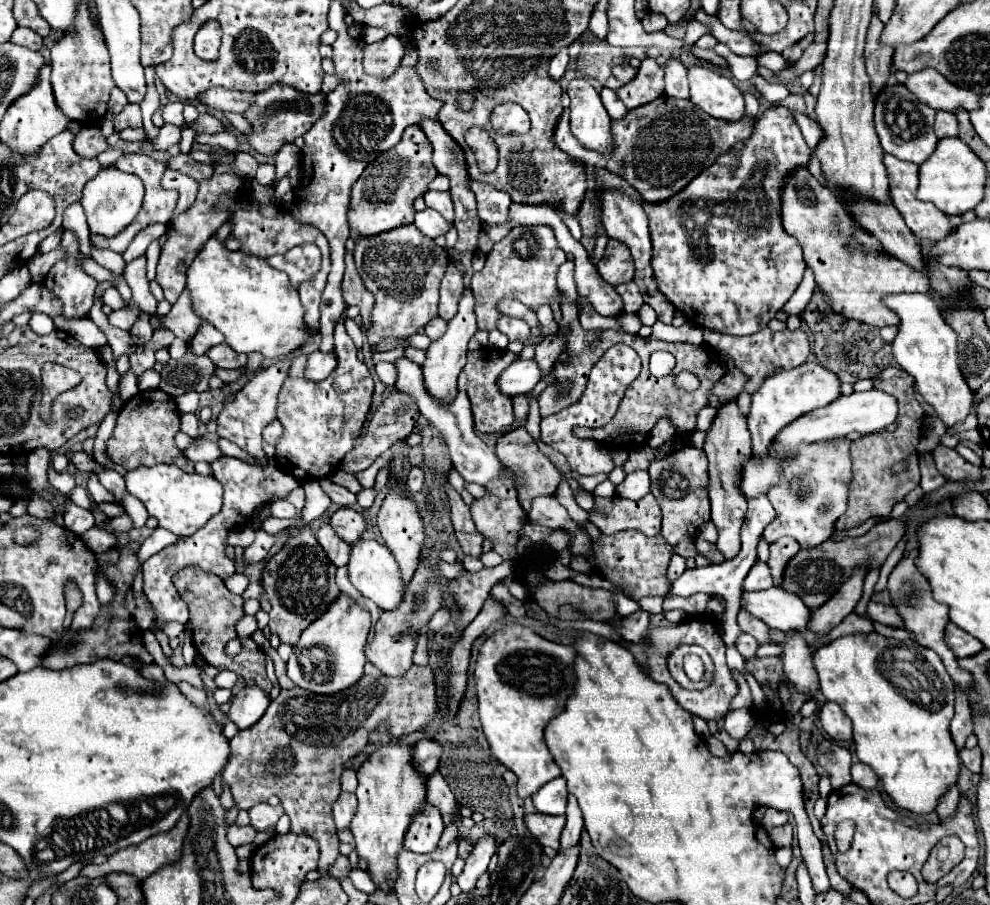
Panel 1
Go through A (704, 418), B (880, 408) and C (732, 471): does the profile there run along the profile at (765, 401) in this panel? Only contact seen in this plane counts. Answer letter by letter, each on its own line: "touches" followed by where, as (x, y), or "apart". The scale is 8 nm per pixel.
A: apart
B: touches (804, 415)
C: touches (750, 437)

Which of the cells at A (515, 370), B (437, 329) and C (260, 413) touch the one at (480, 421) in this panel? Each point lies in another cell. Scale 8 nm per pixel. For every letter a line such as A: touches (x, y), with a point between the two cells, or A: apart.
A: touches (497, 377)
B: apart
C: apart

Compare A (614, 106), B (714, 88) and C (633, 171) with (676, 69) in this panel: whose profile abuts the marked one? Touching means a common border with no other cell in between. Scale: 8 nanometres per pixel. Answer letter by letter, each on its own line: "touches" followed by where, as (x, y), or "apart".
A: apart
B: touches (689, 83)
C: touches (676, 97)

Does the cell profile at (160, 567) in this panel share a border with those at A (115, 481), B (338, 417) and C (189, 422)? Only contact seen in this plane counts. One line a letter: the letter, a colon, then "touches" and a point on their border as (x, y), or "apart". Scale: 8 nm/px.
A: apart
B: touches (286, 472)
C: apart

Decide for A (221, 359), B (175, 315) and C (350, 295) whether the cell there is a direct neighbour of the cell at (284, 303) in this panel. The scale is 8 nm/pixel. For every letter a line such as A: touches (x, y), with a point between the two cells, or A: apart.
A: touches (234, 349)
B: touches (192, 304)
C: apart

